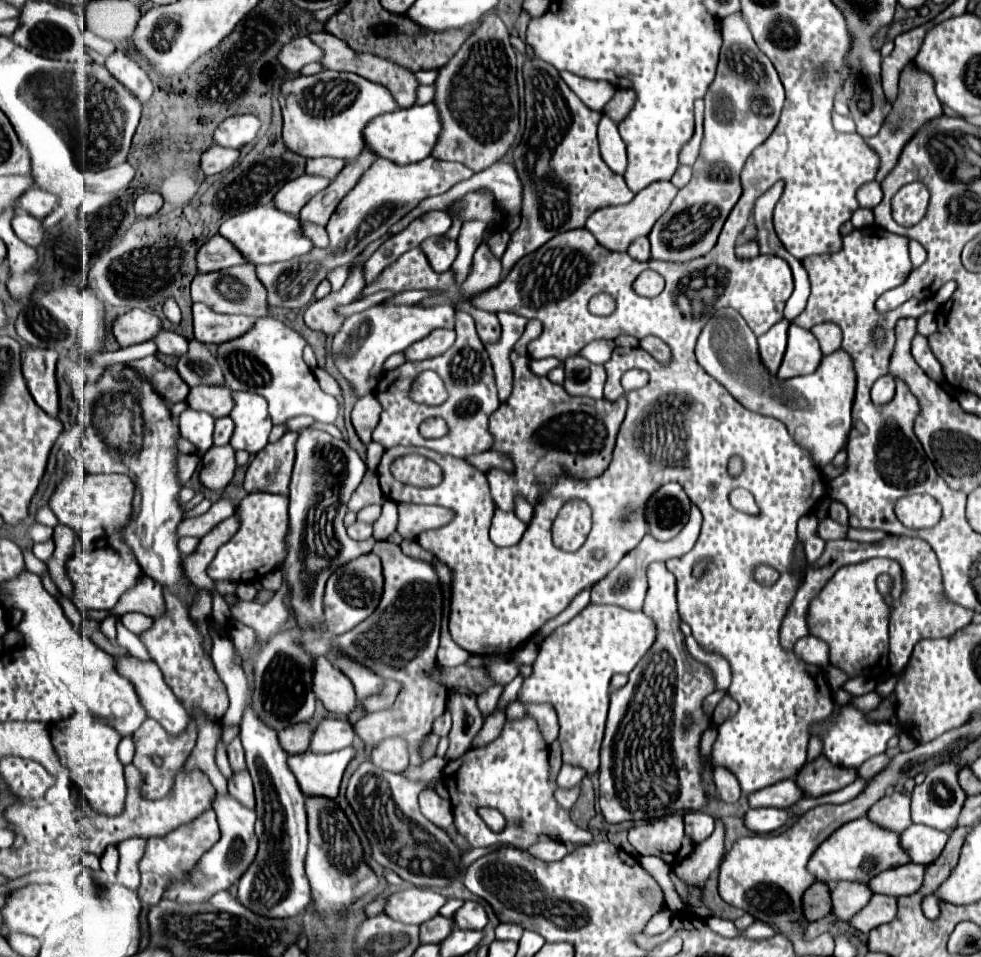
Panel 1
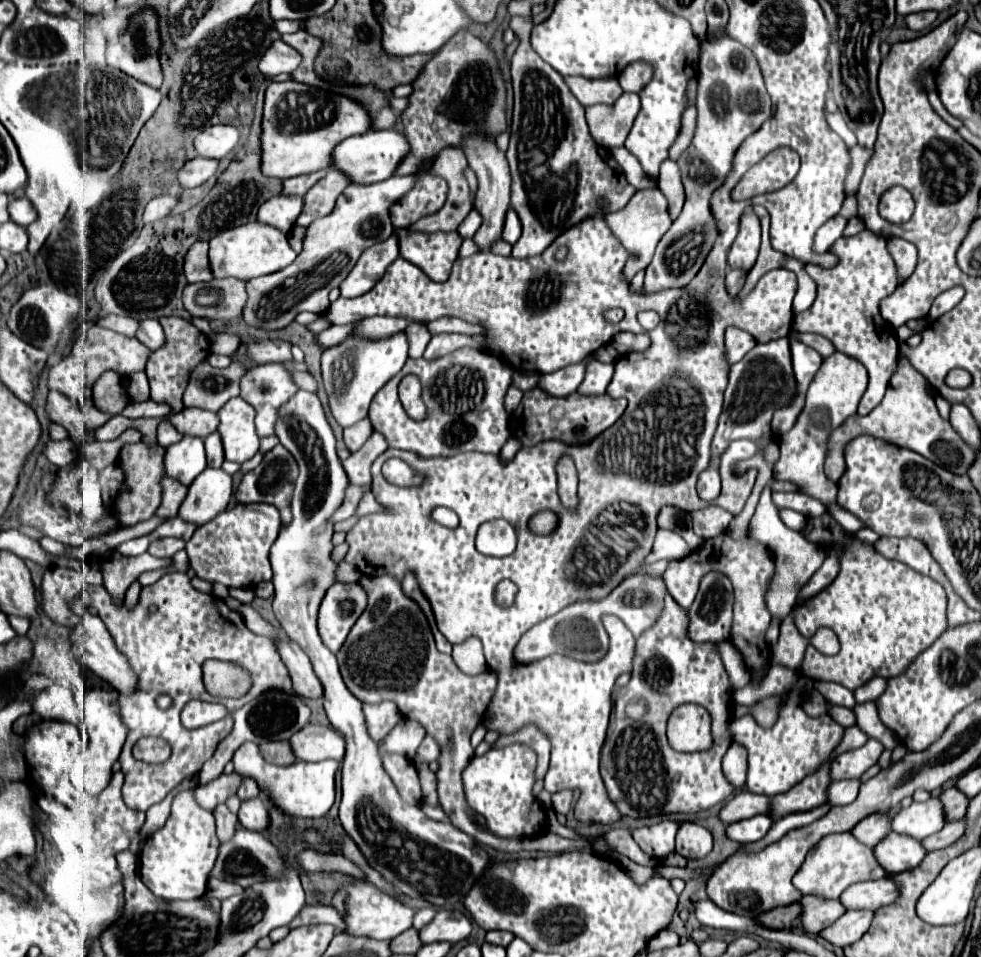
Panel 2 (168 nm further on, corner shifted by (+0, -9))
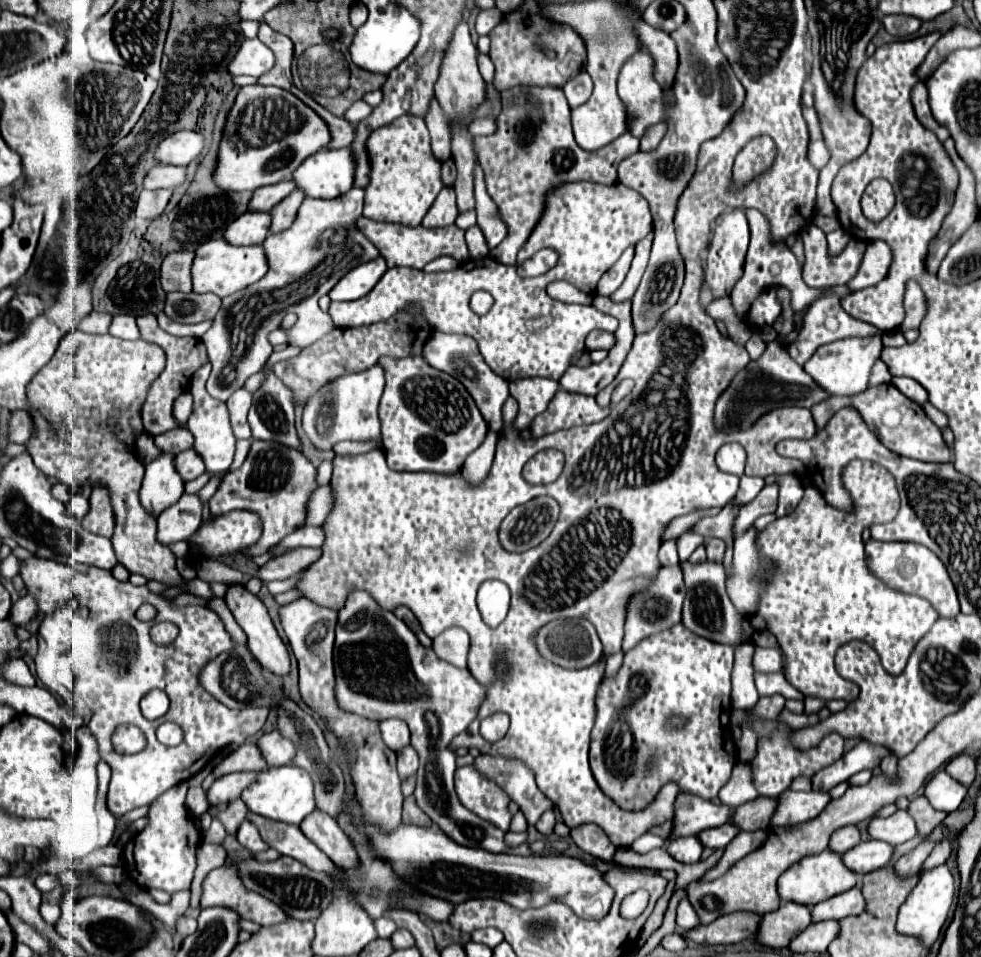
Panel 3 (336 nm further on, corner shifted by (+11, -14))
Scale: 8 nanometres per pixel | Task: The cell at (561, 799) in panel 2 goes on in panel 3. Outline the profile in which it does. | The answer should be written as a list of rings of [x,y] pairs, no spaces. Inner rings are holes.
[[[547,810],[547,814],[543,814],[543,816],[539,818],[539,822],[535,824],[535,828],[537,828],[543,836],[553,834],[553,826],[555,826],[555,812],[553,812],[553,810]]]

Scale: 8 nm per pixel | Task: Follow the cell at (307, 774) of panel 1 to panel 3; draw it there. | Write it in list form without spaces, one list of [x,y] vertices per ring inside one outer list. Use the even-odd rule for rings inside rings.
[[[279,766],[279,768],[263,770],[257,782],[251,784],[247,790],[243,790],[241,800],[247,802],[247,808],[259,816],[267,816],[271,820],[279,820],[285,824],[297,824],[297,826],[307,814],[311,814],[311,810],[315,810],[311,776],[297,766]]]

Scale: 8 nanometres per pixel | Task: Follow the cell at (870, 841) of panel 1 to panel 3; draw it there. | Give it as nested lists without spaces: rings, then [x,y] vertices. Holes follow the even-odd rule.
[[[823,850],[821,854],[799,860],[795,866],[791,866],[787,872],[783,872],[783,876],[779,876],[779,880],[777,880],[779,898],[787,900],[787,902],[797,902],[803,906],[813,906],[831,896],[847,892],[853,886],[857,886],[857,876],[851,870],[847,870],[847,866],[843,866],[841,856],[835,856],[835,852],[831,852],[831,850]]]

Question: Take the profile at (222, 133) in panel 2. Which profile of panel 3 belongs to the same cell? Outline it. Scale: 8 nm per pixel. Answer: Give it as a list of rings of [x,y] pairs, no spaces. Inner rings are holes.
[[[181,130],[163,138],[157,144],[153,156],[161,164],[187,166],[193,158],[201,154],[201,150],[203,150],[203,136],[195,130]]]

